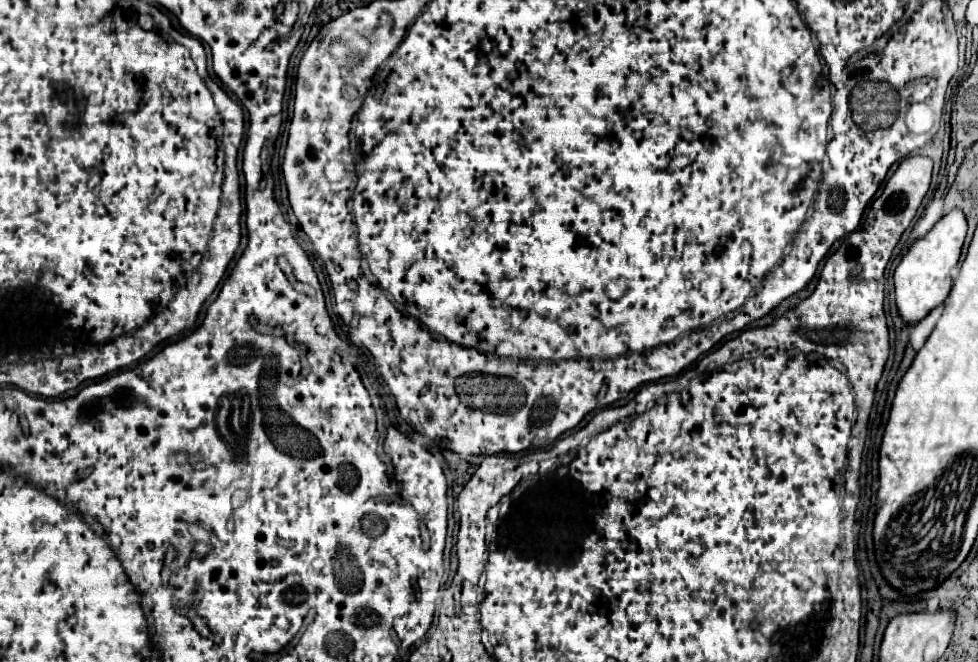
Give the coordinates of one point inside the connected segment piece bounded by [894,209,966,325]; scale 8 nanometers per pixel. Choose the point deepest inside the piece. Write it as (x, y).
(922, 281)

